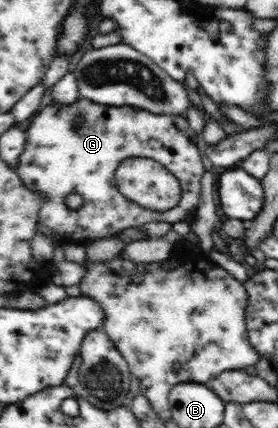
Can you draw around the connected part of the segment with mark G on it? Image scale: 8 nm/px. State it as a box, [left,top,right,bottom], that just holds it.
[16,98,204,243]

